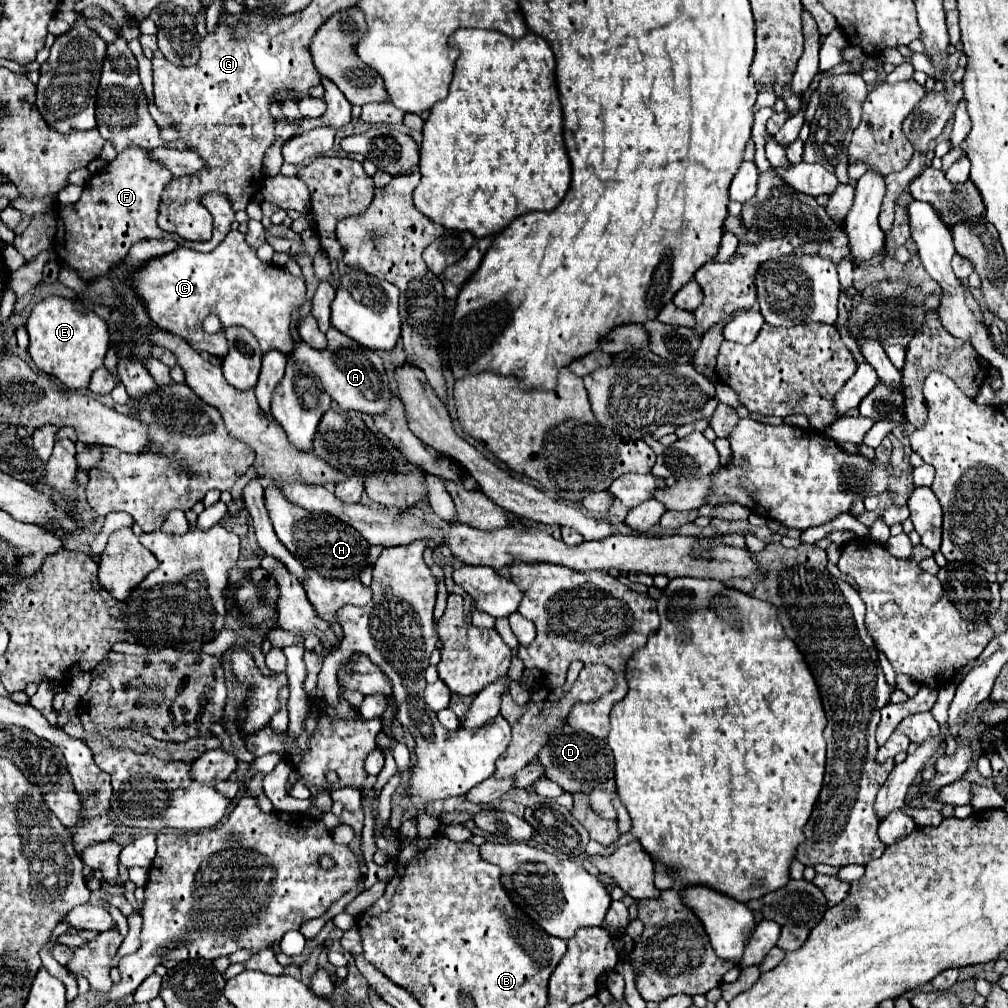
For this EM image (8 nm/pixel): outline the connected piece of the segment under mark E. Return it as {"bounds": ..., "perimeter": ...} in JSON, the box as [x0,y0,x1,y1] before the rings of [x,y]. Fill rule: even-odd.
{"bounds":[27,297,109,389],"perimeter":[[[45,297],[33,307],[27,319],[27,331],[29,355],[35,365],[41,371],[57,377],[69,389],[85,389],[93,371],[97,367],[103,367],[103,359],[109,349],[107,323],[79,301]]]}

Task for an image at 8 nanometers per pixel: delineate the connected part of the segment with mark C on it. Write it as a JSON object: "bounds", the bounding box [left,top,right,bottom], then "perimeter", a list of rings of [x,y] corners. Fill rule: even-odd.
{"bounds":[129,229,305,357],"perimeter":[[[235,229],[227,233],[215,251],[197,253],[193,249],[177,247],[177,251],[153,259],[153,263],[145,263],[145,267],[129,279],[129,285],[159,327],[183,337],[195,351],[207,351],[217,357],[227,355],[225,329],[231,325],[251,329],[263,353],[273,347],[281,353],[289,353],[293,349],[293,339],[289,337],[291,313],[305,303],[303,279],[297,279],[271,263],[263,263],[255,255],[255,249],[249,247],[245,237]],[[211,313],[217,313],[223,327],[215,335],[203,331],[203,319]]]}

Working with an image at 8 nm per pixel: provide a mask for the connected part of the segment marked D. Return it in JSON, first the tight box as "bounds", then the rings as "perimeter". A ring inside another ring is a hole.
{"bounds":[537,723,617,819],"perimeter":[[[563,723],[549,733],[549,743],[545,743],[545,747],[537,753],[537,761],[545,767],[545,777],[549,781],[557,783],[567,793],[587,795],[593,811],[597,811],[597,815],[603,815],[603,819],[617,819],[617,811],[613,807],[613,795],[617,793],[613,769],[615,763],[607,741],[595,739],[585,731],[571,729],[567,723]]]}

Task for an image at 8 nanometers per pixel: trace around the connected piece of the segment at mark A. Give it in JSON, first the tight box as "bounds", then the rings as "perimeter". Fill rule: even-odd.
{"bounds":[295,327,391,415],"perimeter":[[[331,327],[327,331],[327,347],[321,351],[309,347],[307,343],[301,343],[295,349],[295,359],[309,363],[311,371],[321,379],[323,389],[331,395],[333,401],[337,401],[341,409],[345,411],[353,409],[353,411],[377,415],[377,413],[385,413],[385,409],[389,407],[391,387],[381,357],[375,351],[349,339],[347,335],[339,333],[337,329]]]}

